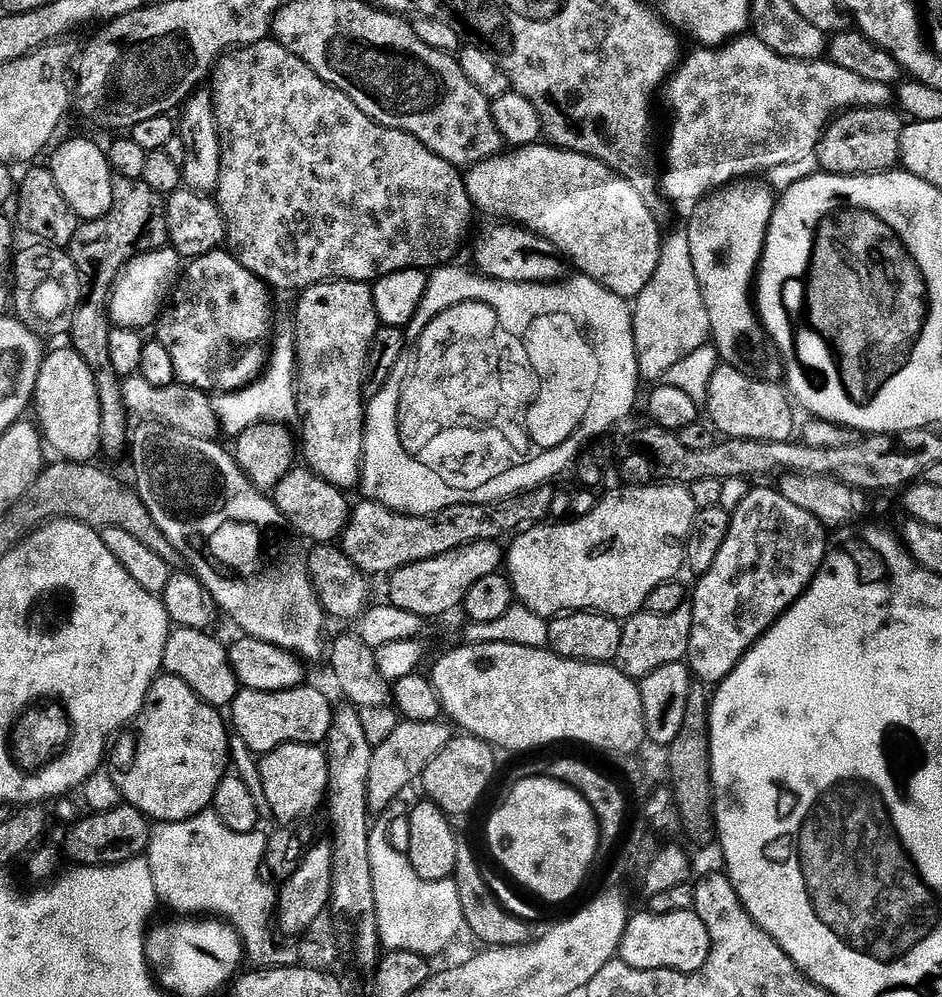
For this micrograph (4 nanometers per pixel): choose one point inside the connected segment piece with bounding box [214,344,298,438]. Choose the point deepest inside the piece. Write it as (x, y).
(271, 398)

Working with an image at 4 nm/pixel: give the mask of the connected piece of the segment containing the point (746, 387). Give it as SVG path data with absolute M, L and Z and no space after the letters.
M721 366L710 378L706 416L721 437L734 440L789 442L793 439L791 407L793 408L793 405L790 403L789 393L779 383L749 376L739 368Z

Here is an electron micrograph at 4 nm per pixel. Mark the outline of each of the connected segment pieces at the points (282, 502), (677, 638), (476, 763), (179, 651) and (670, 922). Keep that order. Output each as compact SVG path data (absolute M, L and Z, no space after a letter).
M296 466L286 474L286 478L278 482L275 492L271 493L270 500L276 503L273 504L275 511L283 514L290 528L292 524L291 531L297 537L305 536L308 540L316 540L312 542L317 545L324 546L335 541L348 522L350 503L348 504L344 496L347 495L341 489L335 488L315 472L304 466Z
M685 602L673 613L658 614L650 611L629 616L622 624L622 642L618 642L618 654L614 661L622 674L637 682L644 680L662 666L681 663L688 655L692 606Z
M467 734L453 735L451 742L426 766L422 777L422 785L424 784L423 795L432 803L438 805L450 818L464 816L467 812L474 811L476 803L487 794L488 787L491 786L492 779L496 776L496 755L498 755L497 749L482 738Z
M173 627L168 633L163 671L174 678L182 678L182 682L186 682L186 686L202 698L202 702L221 710L234 702L236 693L241 689L229 666L228 648L211 631Z
M647 910L633 915L622 934L618 953L626 966L642 970L674 970L675 972L696 972L706 962L712 943L706 930L706 922L698 918L695 910L674 914L654 914Z

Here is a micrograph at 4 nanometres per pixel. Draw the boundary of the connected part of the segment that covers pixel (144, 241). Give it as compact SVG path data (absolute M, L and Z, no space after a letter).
M119 178L114 183L114 202L108 213L97 220L83 221L66 249L80 275L80 301L70 317L70 346L80 355L82 362L90 366L98 386L98 402L102 410L100 444L105 455L114 456L123 450L130 423L122 398L122 380L116 375L114 362L110 362L110 334L114 327L109 312L112 288L121 270L132 259L147 252L156 252L167 244L165 197L150 190L144 180Z

